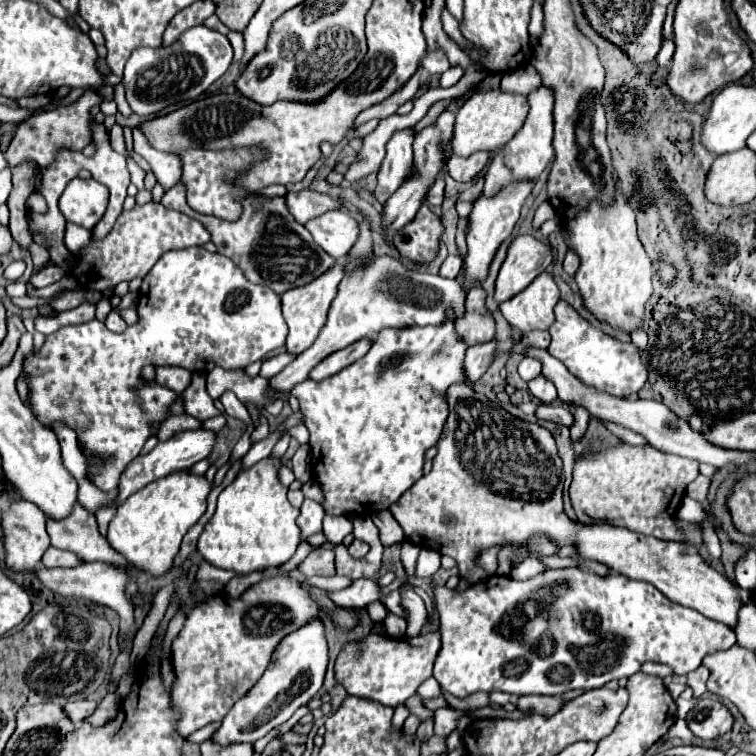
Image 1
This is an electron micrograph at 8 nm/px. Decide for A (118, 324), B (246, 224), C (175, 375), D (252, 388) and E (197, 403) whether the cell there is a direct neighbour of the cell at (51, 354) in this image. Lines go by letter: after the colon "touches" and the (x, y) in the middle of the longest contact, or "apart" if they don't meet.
A: touches (114, 331)
B: touches (245, 275)
C: touches (174, 365)
D: touches (225, 368)
E: touches (200, 370)

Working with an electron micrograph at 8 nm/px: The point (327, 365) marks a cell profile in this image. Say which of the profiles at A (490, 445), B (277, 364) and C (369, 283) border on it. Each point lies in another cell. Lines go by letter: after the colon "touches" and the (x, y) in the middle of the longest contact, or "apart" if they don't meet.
A: apart
B: apart
C: touches (336, 351)

